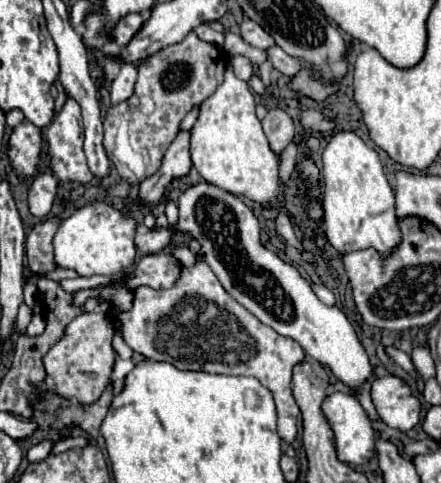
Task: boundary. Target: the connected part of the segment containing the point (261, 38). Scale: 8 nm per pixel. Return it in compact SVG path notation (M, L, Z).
M244 18L244 20L242 20L242 24L240 24L240 34L242 34L242 38L244 38L248 44L252 44L254 48L268 50L268 48L276 46L274 38L272 38L262 26L258 26L256 22L252 22L250 18Z

